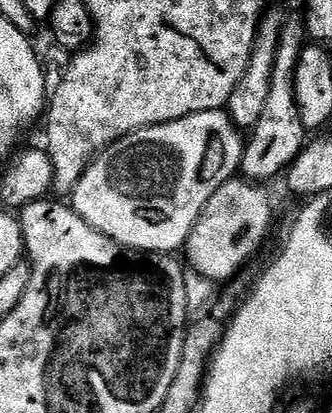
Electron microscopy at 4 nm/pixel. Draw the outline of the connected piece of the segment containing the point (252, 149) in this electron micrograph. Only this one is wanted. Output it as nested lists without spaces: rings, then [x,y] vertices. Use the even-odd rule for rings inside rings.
[[[288,17],[283,23],[277,44],[277,60],[273,60],[273,80],[269,88],[269,97],[265,99],[265,108],[261,111],[261,120],[250,131],[243,148],[241,174],[248,182],[267,184],[270,178],[284,173],[288,166],[295,163],[297,157],[309,141],[309,131],[303,125],[303,117],[295,99],[295,69],[301,60],[303,47],[308,45],[307,30],[303,27],[302,17]]]

